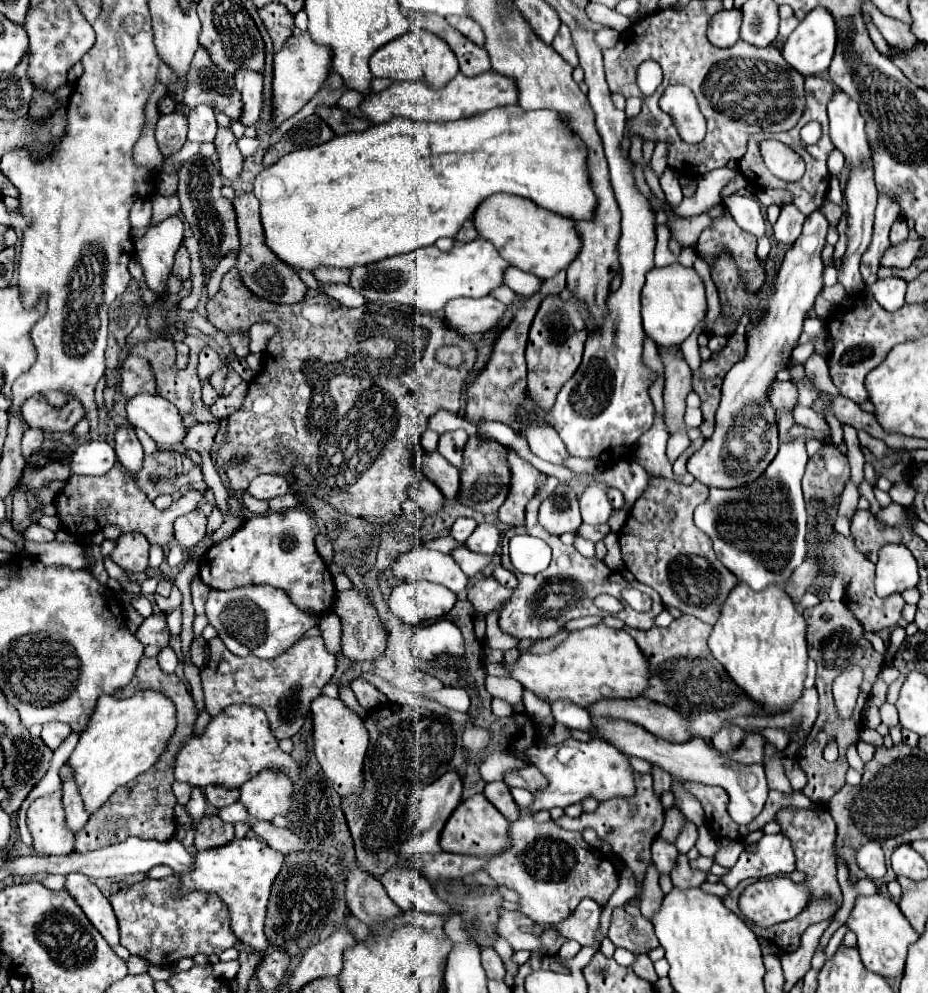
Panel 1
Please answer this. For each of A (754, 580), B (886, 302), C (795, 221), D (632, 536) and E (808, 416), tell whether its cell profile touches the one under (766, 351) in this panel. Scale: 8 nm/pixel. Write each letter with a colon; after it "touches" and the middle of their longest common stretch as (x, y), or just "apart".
A: touches (754, 479)
B: apart
C: touches (800, 233)
D: touches (702, 483)
E: apart

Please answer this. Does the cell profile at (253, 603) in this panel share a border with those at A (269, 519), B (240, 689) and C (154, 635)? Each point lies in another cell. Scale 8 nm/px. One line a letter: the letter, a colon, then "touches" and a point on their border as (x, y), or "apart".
A: touches (273, 587)
B: touches (254, 655)
C: apart

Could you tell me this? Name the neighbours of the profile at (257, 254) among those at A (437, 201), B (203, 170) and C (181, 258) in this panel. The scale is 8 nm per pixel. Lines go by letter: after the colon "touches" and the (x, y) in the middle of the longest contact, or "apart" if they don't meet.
A: touches (265, 238)
B: touches (236, 223)
C: apart

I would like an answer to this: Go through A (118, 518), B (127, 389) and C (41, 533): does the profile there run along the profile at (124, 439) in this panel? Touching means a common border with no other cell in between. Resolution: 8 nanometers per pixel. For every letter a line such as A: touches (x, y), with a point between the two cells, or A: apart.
A: touches (124, 469)
B: apart
C: apart

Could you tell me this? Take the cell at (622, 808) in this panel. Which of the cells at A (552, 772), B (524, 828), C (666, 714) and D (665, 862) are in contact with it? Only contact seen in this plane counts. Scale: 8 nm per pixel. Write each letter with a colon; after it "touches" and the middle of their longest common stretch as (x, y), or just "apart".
A: touches (621, 796)
B: touches (566, 828)
C: apart
D: touches (650, 848)

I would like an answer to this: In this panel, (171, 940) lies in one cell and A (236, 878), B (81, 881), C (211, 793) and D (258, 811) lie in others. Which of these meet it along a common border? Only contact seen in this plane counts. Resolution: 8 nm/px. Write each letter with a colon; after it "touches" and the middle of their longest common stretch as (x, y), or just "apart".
A: touches (217, 897)
B: touches (116, 919)
C: apart
D: apart

